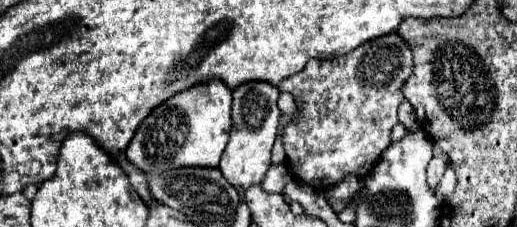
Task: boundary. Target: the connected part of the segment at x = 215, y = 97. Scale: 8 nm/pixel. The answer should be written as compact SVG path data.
M212 80L206 86L194 86L172 96L168 102L158 106L136 130L130 146L126 148L126 158L138 170L152 174L164 172L168 168L218 168L225 167L220 160L232 130L230 88L222 86L220 80Z

